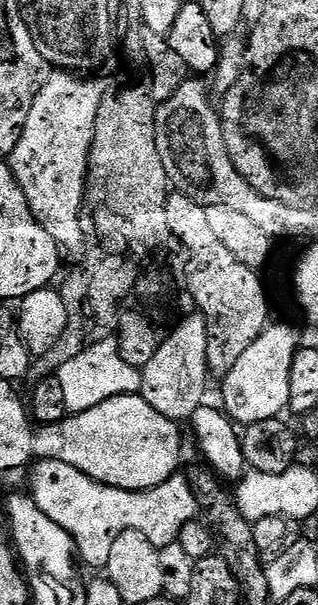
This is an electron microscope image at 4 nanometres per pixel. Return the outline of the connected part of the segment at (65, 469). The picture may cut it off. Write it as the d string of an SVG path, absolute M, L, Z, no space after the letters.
M41 459L34 464L33 470L30 494L41 512L69 533L78 558L91 567L106 568L109 549L113 549L113 541L117 541L121 533L139 531L153 546L163 548L176 542L181 529L197 515L191 484L179 473L148 491L126 491L88 479L85 473L61 461Z

